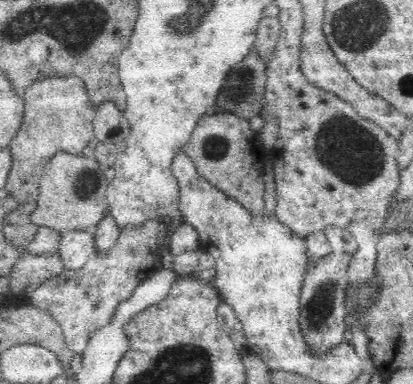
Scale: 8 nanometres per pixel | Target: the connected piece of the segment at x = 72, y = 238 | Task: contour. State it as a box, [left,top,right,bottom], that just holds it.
[58,228,97,269]

